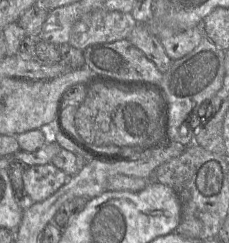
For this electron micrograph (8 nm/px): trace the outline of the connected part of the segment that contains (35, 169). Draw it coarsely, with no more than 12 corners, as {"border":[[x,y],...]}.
{"border":[[52,163],[26,167],[24,198],[42,202],[70,178]]}

